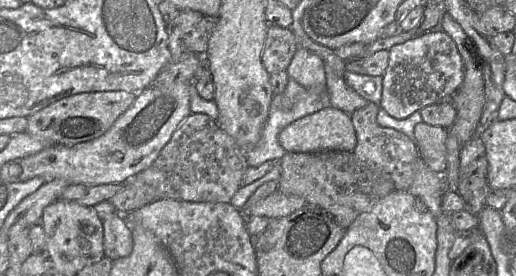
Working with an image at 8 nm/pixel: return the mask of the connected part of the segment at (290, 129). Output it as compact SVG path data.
M327 107L285 127L278 135L278 142L287 153L353 152L357 138L350 114Z

